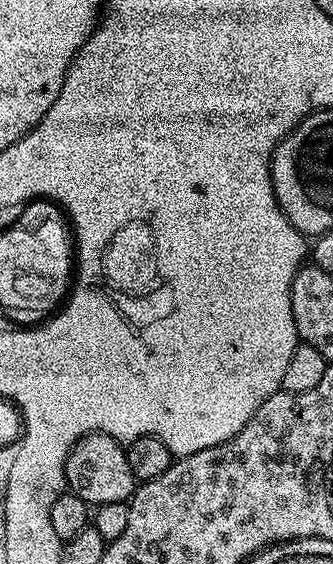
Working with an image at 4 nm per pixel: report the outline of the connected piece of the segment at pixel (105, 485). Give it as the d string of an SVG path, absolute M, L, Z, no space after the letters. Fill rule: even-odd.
M91 432L72 446L65 462L65 474L69 491L85 501L88 506L130 501L137 487L133 470L129 470L126 447L120 441L109 438L109 434L100 432Z

